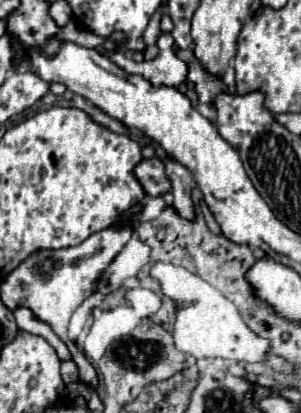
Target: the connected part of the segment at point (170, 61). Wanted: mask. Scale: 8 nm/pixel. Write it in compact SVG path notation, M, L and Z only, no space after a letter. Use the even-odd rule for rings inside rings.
M171 34L159 36L159 56L155 60L135 62L135 60L123 56L121 52L113 52L109 56L109 60L115 62L125 72L139 74L157 86L163 86L163 84L165 86L179 86L187 78L187 64L175 56Z

